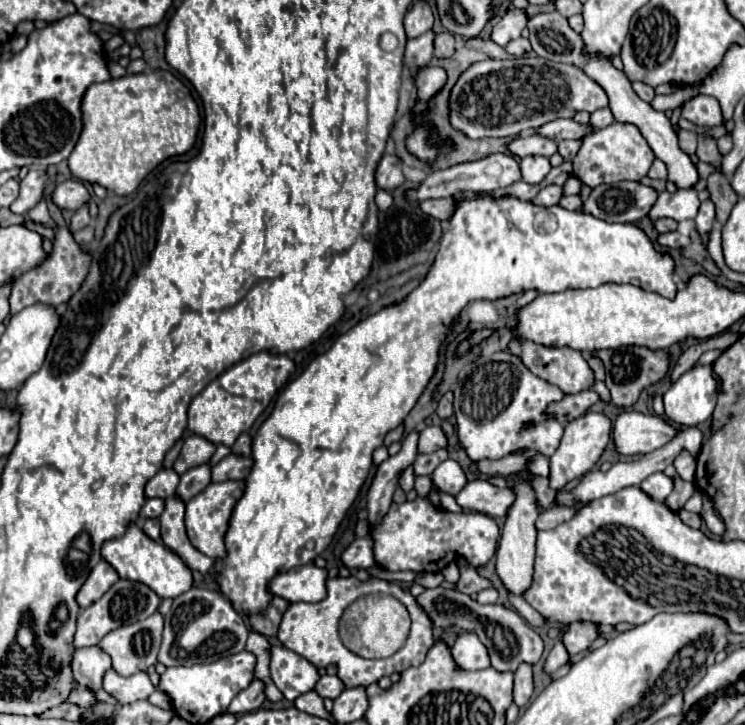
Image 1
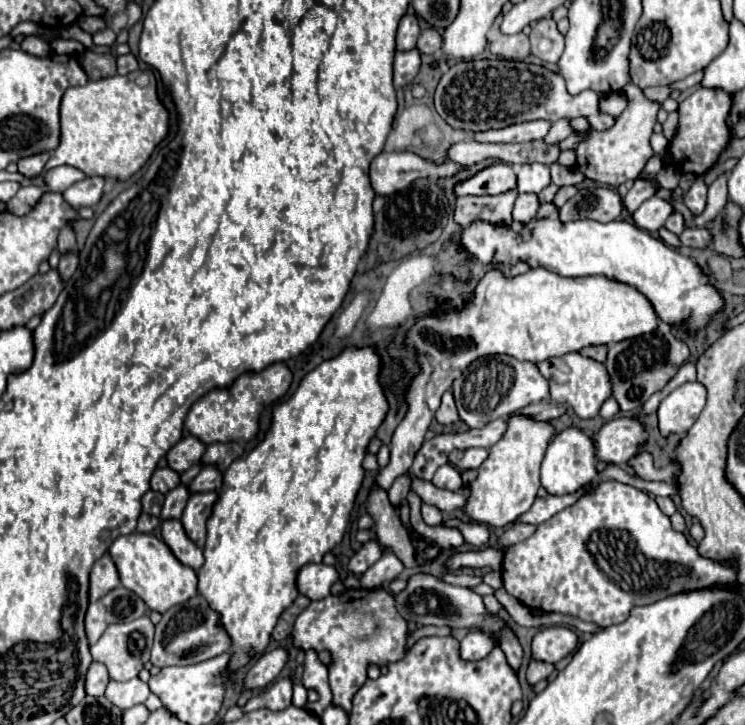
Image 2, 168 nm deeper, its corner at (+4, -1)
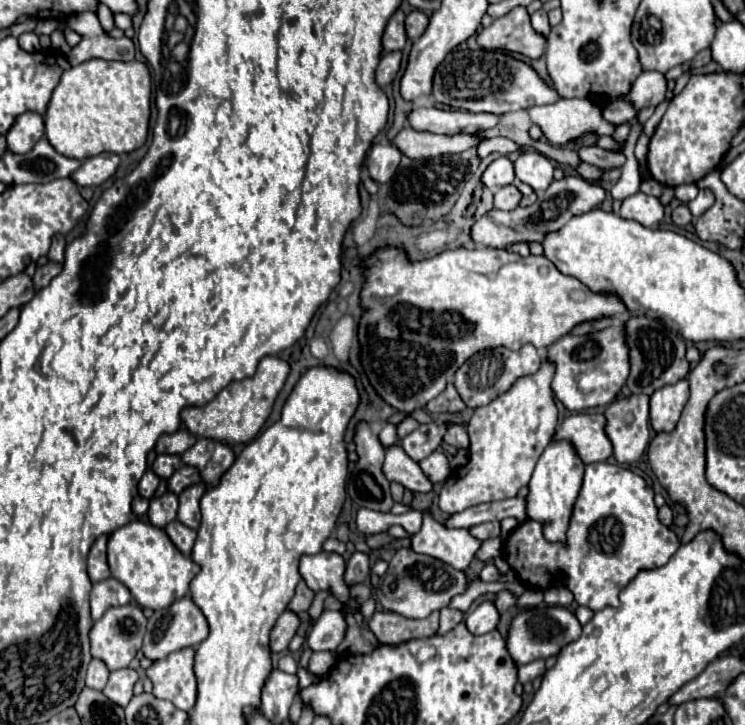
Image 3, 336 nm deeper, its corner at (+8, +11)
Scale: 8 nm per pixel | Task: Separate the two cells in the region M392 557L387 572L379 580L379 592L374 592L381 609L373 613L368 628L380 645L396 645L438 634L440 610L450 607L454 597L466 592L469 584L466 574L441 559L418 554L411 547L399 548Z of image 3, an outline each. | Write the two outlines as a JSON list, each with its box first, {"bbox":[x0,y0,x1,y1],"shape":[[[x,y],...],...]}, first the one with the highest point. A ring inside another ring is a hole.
[{"bbox":[374,547,469,618],"shape":[[[411,547],[399,548],[392,557],[387,572],[379,580],[379,592],[374,592],[381,610],[406,618],[427,618],[435,611],[450,607],[454,597],[463,595],[468,588],[469,581],[464,571],[456,570],[441,559],[418,554]]]},{"bbox":[368,609,440,645],"shape":[[[381,609],[373,613],[368,624],[380,645],[396,645],[413,638],[434,636],[438,634],[439,626],[440,611],[427,618],[413,619]]]}]

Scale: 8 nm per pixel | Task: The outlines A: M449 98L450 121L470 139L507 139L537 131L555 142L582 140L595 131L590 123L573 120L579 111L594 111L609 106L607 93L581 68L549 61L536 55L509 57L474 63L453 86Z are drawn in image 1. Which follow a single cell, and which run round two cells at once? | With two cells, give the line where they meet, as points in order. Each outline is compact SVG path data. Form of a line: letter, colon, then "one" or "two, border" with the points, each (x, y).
A: two, border (571, 119), (556, 118), (544, 123), (536, 130)

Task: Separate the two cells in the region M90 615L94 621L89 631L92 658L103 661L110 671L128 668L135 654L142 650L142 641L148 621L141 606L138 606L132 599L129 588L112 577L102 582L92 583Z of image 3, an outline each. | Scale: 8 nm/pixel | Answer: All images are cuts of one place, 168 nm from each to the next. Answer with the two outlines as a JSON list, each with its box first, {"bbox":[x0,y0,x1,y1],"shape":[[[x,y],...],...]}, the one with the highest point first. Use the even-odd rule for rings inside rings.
[{"bbox":[90,577,133,621],"shape":[[[109,577],[102,582],[92,583],[90,591],[90,615],[93,621],[100,620],[109,608],[125,606],[133,601],[125,584]]]},{"bbox":[89,600,147,671],"shape":[[[134,600],[125,606],[109,608],[100,620],[94,621],[89,631],[92,658],[103,661],[110,671],[128,668],[130,662],[135,658],[135,654],[142,650],[147,621],[141,606],[138,606]]]}]

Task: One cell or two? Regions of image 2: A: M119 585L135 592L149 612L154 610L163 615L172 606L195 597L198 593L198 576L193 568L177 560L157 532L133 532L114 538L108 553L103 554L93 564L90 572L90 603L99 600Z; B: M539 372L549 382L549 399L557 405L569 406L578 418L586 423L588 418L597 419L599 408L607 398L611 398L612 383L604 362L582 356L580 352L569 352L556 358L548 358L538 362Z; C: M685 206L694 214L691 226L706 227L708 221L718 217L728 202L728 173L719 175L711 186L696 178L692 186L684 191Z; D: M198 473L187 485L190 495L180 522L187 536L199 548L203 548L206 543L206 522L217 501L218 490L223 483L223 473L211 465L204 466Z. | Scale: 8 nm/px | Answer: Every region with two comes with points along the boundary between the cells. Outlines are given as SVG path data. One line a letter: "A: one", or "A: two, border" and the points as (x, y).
A: two, border (108, 552), (118, 573), (120, 584)
B: one
C: two, border (708, 186), (705, 206), (699, 213), (694, 215)
D: two, border (217, 491), (203, 491), (190, 493)

